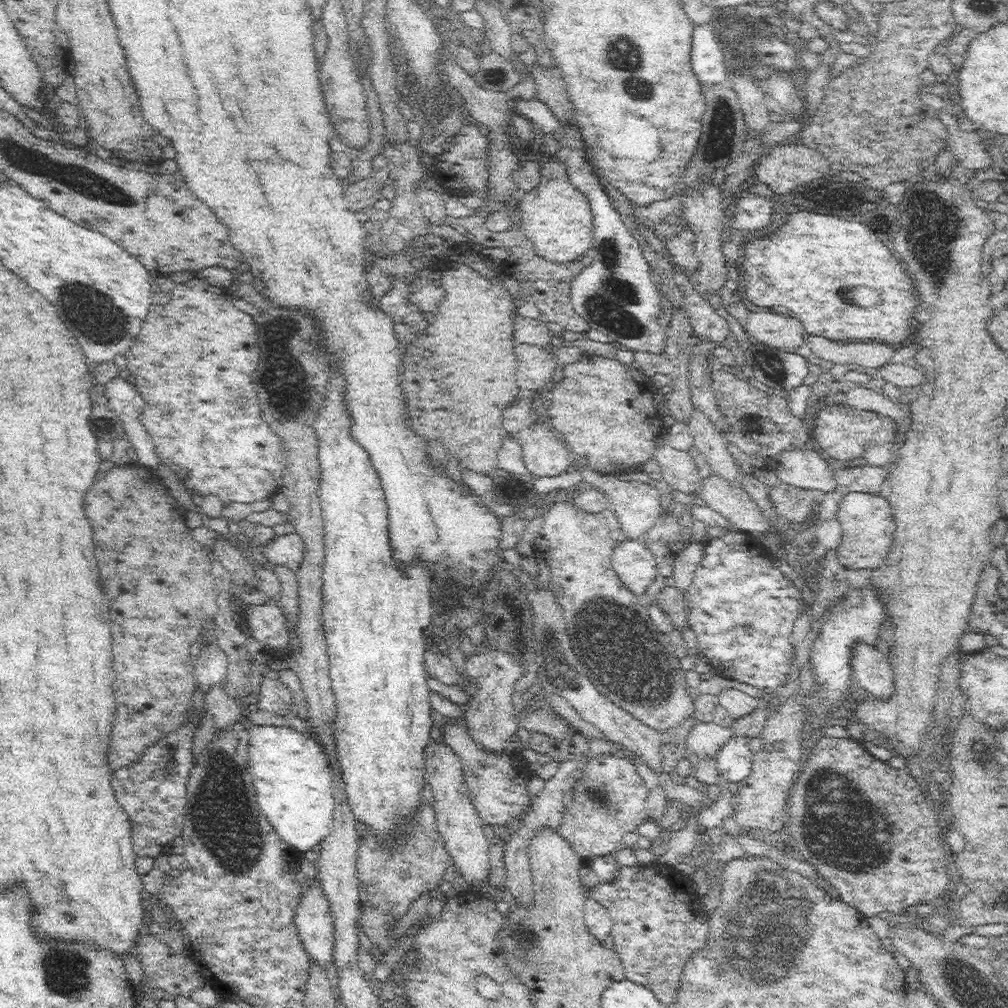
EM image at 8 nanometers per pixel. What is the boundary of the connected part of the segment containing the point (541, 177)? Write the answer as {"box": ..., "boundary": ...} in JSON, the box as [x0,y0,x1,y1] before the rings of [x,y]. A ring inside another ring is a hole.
{"box":[515,163,594,261],"boundary":[[[564,163],[538,164],[538,186],[519,196],[515,207],[520,212],[524,232],[531,238],[540,256],[552,261],[574,260],[592,251],[594,219],[585,190],[572,181]]]}

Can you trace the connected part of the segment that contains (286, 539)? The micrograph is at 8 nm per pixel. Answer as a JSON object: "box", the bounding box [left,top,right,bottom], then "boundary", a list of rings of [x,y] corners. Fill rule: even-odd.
{"box":[262,533,305,571],"boundary":[[[297,533],[275,536],[274,542],[262,547],[262,554],[268,558],[269,562],[285,564],[294,571],[299,569],[305,545]]]}

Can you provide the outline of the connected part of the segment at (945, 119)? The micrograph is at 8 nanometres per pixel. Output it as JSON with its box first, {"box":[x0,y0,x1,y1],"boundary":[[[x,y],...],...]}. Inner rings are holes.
{"box":[938,111,993,171],"boundary":[[[950,111],[940,112],[938,117],[947,129],[947,147],[959,165],[975,171],[992,167],[993,159],[985,148],[981,132],[963,131],[958,126],[959,118],[950,114]]]}

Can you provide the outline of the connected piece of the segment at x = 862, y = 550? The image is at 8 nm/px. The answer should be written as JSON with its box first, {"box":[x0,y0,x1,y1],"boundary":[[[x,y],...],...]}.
{"box":[836,492,896,569],"boundary":[[[849,492],[839,503],[837,515],[843,535],[841,544],[836,549],[840,563],[851,569],[873,569],[882,564],[894,544],[894,530],[896,530],[894,513],[888,500],[878,493]]]}

